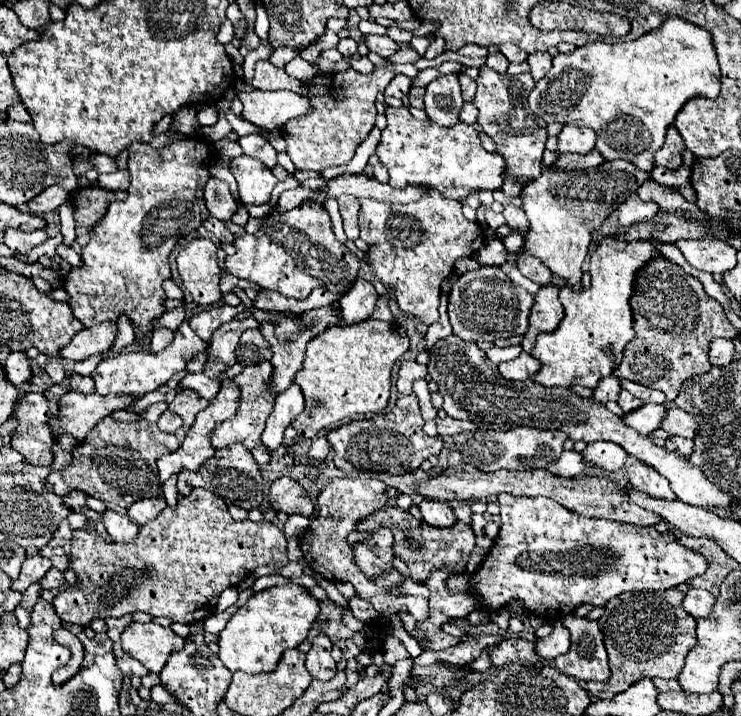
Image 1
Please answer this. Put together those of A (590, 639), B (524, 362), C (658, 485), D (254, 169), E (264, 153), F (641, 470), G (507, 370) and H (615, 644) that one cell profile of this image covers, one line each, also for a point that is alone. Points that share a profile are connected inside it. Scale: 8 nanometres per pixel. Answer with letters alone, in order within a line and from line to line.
A
B G
C F
D
E
H

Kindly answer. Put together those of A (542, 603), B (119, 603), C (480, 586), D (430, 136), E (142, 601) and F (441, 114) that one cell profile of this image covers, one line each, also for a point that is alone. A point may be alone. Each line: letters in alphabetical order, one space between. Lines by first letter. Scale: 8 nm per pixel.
A C
B E
D
F

